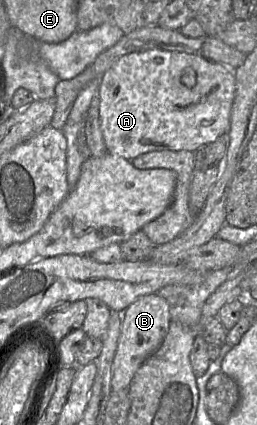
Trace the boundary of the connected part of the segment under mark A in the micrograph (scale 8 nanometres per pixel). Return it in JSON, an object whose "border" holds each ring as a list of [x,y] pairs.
{"border":[[[160,49],[124,55],[99,79],[99,120],[108,152],[126,160],[152,151],[195,152],[227,136],[235,91],[234,70],[200,55]]]}

